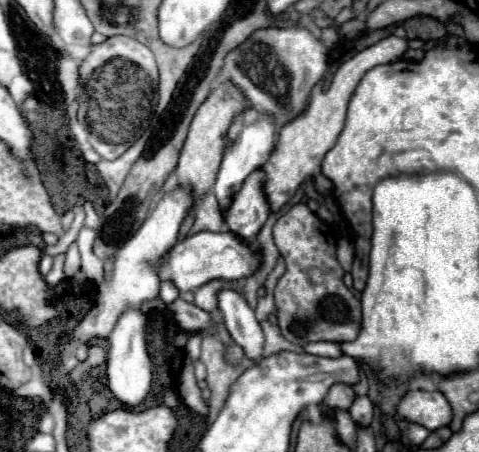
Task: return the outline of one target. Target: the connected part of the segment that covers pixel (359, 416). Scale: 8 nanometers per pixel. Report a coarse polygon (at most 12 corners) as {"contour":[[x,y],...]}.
{"contour":[[357,396],[351,418],[369,426],[373,404],[367,396]]}

